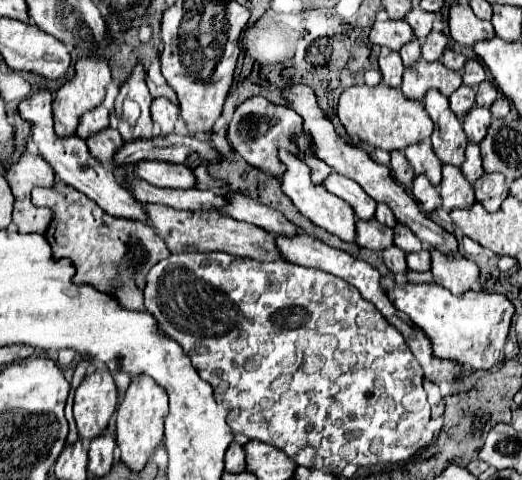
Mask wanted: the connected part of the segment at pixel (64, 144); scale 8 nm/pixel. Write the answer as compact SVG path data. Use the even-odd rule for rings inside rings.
M41 89L35 95L23 99L17 105L17 111L23 117L23 121L29 123L31 141L37 145L41 157L53 167L57 179L65 181L71 187L77 187L81 193L85 193L89 199L93 199L109 215L119 217L119 219L129 219L129 221L141 221L141 223L151 227L151 223L147 223L147 215L143 215L143 205L139 205L133 199L133 195L119 185L119 181L115 177L115 171L111 171L111 167L103 167L97 159L91 157L85 141L79 139L79 135L71 135L71 137L55 135L51 103L53 103L53 93L49 89Z

